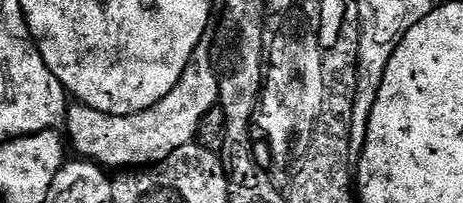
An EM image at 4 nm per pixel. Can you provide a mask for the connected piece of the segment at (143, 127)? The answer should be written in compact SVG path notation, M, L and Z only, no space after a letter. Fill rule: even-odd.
M205 40L193 52L181 80L177 80L173 92L169 92L169 96L165 96L165 100L153 104L153 108L125 116L113 116L105 112L97 112L82 104L72 105L65 115L65 127L67 126L68 134L66 134L66 137L69 142L69 137L71 137L71 142L75 145L76 152L79 153L76 155L104 168L112 168L111 166L119 166L115 168L142 168L157 162L166 162L170 154L177 152L177 148L192 145L198 139L195 137L199 134L199 125L206 120L207 113L211 109L214 111L218 104L219 74L215 70L212 43Z

